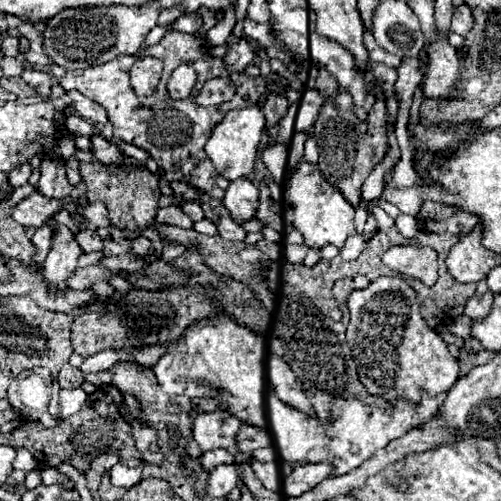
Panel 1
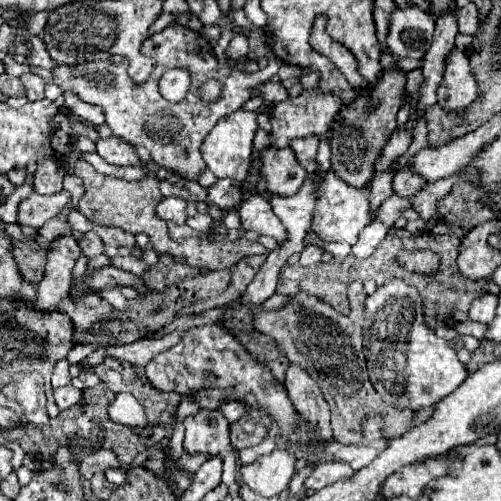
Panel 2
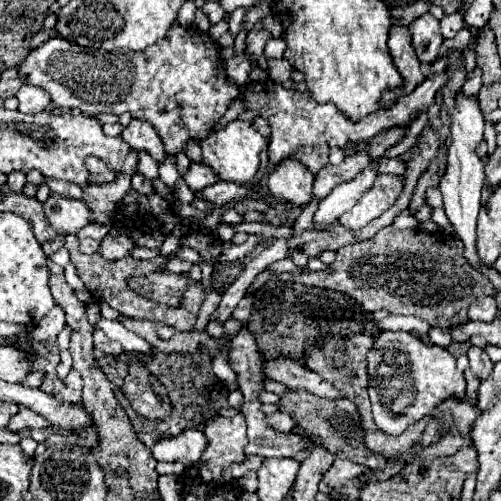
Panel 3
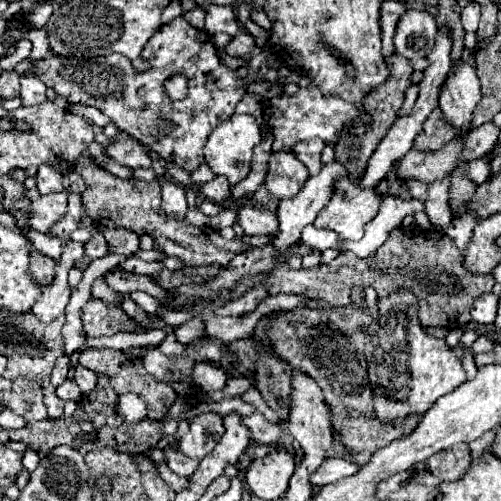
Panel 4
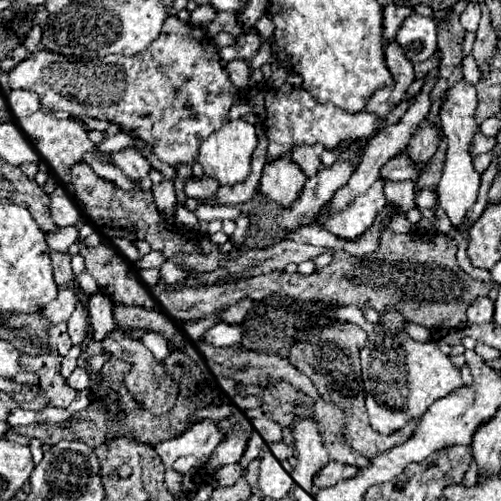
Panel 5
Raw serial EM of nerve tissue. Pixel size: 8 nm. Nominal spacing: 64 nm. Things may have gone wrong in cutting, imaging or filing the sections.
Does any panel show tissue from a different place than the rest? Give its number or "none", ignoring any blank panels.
none

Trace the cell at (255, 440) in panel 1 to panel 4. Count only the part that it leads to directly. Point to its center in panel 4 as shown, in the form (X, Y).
(260, 431)

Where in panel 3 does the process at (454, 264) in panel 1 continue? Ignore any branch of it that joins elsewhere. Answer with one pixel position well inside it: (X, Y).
(500, 225)

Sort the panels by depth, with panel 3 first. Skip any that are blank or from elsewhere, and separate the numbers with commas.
3, 5, 4, 2, 1

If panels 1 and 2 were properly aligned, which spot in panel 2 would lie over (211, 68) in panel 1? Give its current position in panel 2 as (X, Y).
(203, 68)

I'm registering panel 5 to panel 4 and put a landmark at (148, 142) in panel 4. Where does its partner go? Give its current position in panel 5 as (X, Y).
(142, 146)

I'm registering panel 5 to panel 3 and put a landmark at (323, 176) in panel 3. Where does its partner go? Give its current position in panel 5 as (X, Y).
(319, 179)

